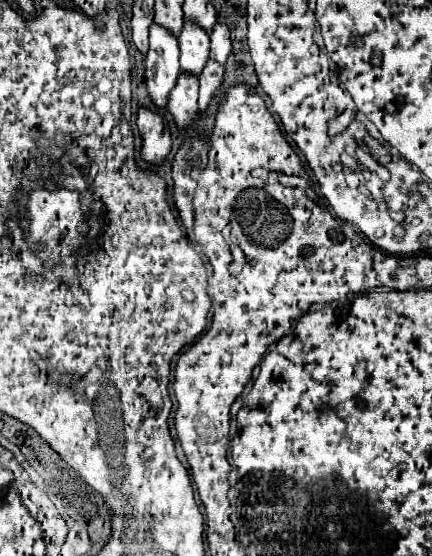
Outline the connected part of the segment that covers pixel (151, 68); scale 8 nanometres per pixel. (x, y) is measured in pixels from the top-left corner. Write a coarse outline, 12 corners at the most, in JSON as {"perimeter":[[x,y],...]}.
{"perimeter":[[153,23],[145,59],[151,103],[167,107],[179,77],[177,39]]}

